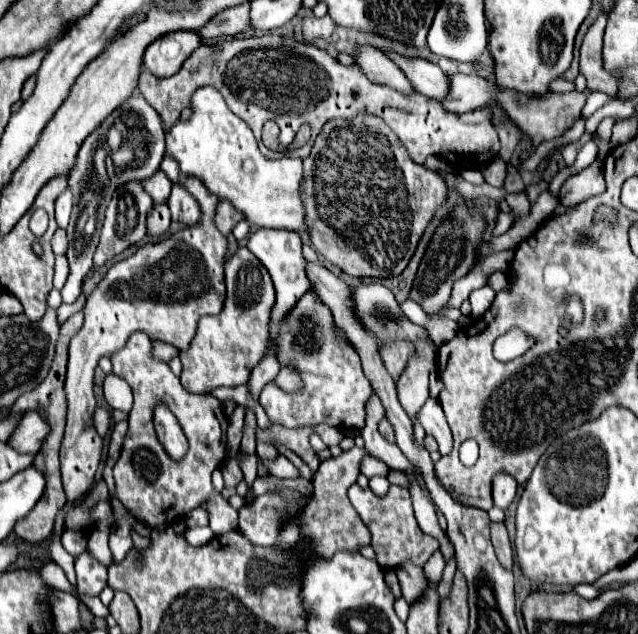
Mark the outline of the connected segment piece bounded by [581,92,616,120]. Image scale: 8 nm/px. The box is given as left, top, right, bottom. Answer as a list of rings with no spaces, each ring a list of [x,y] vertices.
[[[592,92],[581,111],[581,117],[586,120],[600,107],[602,107],[605,103],[616,99],[616,95],[613,98],[609,98],[609,96],[605,95],[601,92]]]

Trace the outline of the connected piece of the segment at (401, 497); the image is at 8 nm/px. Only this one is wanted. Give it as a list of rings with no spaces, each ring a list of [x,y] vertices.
[[[357,483],[349,489],[349,499],[359,517],[363,519],[365,527],[371,531],[371,547],[375,551],[375,559],[383,569],[393,569],[401,563],[415,563],[423,567],[427,559],[439,549],[439,541],[427,533],[423,533],[415,521],[413,507],[411,507],[411,495],[407,487],[391,485],[389,491],[383,497],[373,495],[369,489],[361,489]]]

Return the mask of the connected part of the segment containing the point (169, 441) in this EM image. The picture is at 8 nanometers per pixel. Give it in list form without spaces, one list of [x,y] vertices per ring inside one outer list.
[[[159,405],[155,409],[155,429],[157,429],[159,441],[163,443],[165,451],[173,459],[181,459],[187,453],[187,439],[181,431],[177,419],[165,405]]]

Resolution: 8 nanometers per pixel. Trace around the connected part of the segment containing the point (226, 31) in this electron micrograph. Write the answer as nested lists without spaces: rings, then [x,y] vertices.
[[[241,3],[235,7],[229,7],[217,17],[213,17],[209,23],[205,23],[195,33],[203,39],[215,39],[215,37],[235,37],[237,33],[245,31],[249,27],[249,3]]]

